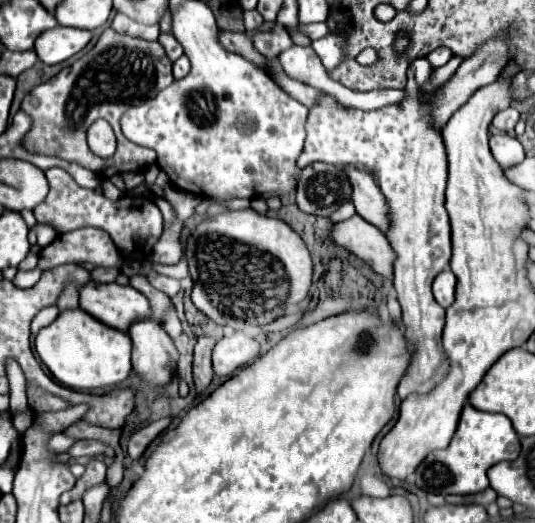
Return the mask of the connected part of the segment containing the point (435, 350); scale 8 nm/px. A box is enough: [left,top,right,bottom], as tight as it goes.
[297,58,451,400]

